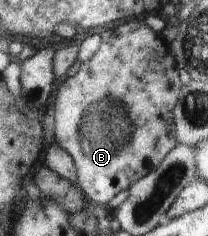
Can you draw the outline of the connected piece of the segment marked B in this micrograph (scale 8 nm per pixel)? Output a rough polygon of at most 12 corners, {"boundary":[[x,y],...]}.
{"boundary":[[120,25],[58,87],[55,143],[108,207],[177,147],[170,44]]}

